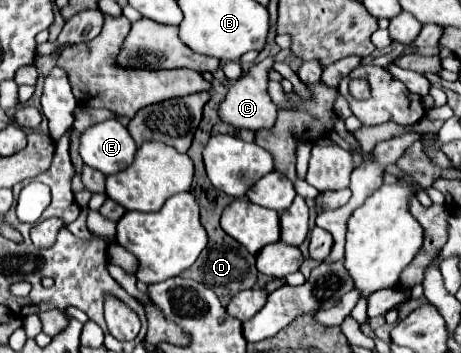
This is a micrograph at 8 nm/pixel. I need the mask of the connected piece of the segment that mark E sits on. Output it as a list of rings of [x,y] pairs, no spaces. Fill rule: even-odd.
[[[117,119],[101,121],[81,135],[79,153],[85,165],[105,175],[115,175],[127,169],[135,159],[135,151],[137,145],[133,137]]]

